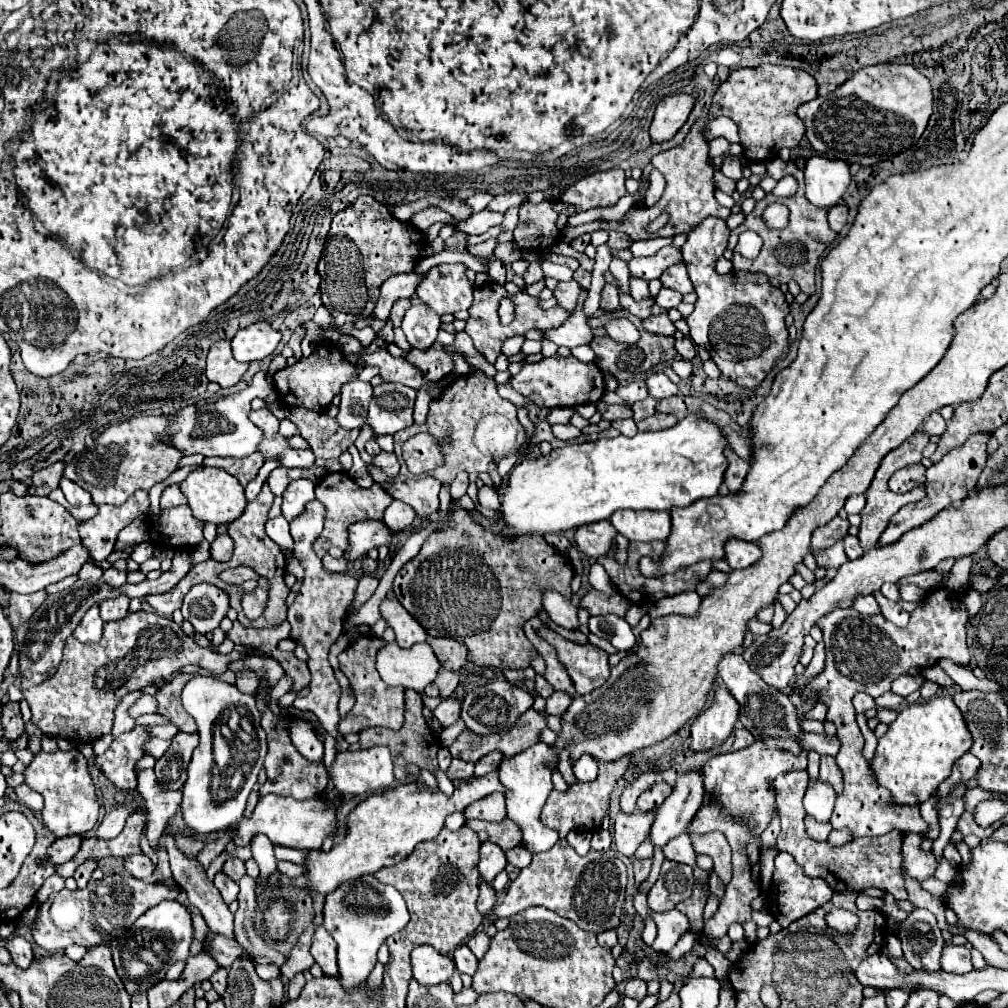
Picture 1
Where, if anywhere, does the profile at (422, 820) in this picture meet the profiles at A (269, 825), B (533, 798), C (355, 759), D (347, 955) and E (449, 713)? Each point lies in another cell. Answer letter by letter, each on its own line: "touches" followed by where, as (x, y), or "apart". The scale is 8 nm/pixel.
A: touches (312, 849)
B: touches (500, 781)
C: touches (383, 790)
D: touches (348, 881)
E: apart

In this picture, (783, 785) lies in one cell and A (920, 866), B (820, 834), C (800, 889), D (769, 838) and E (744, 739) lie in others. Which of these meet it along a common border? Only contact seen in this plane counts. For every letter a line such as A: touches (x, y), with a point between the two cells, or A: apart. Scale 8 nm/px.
A: touches (901, 848)
B: touches (808, 835)
C: touches (804, 871)
D: touches (780, 827)
E: apart

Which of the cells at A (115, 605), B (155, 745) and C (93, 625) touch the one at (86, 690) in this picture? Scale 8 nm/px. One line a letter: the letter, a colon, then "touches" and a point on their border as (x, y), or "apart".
A: touches (117, 620)
B: apart
C: touches (90, 642)

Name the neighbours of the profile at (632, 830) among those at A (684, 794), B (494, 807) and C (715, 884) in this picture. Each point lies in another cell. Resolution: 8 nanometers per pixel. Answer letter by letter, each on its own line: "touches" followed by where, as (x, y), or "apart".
A: touches (652, 823)
B: apart
C: apart

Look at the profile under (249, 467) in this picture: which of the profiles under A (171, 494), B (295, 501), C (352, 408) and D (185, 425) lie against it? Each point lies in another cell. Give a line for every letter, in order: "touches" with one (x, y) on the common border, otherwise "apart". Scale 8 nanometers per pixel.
A: apart
B: apart
C: apart
D: touches (238, 458)

